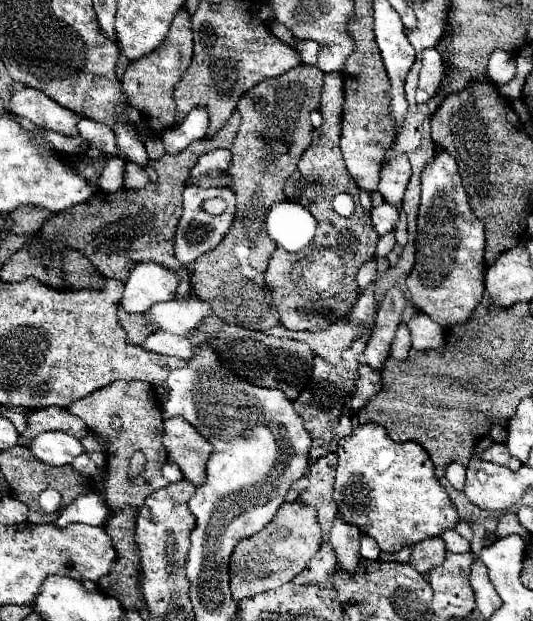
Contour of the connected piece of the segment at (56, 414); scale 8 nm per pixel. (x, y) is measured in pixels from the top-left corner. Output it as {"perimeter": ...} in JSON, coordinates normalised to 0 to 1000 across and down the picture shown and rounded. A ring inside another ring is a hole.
{"perimeter":[[[98,654],[98,657],[79,657],[79,660],[56,663],[53,696],[41,702],[41,715],[49,709],[56,709],[60,702],[86,696],[86,692],[120,692],[143,705],[158,705],[165,699],[161,683],[146,670],[131,667],[124,657]]]}

